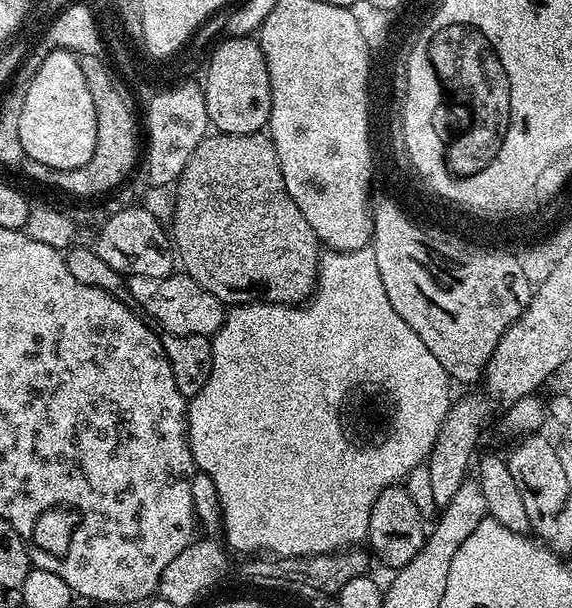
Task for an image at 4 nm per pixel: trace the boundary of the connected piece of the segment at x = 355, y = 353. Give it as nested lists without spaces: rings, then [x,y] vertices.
[[[372,248],[356,249],[350,253],[322,252],[317,287],[308,301],[291,305],[268,305],[259,301],[252,305],[232,306],[211,340],[211,375],[207,375],[203,391],[192,397],[187,405],[189,446],[194,466],[215,483],[219,517],[223,525],[225,521],[224,544],[230,550],[245,553],[243,555],[272,555],[274,558],[317,556],[360,546],[368,535],[368,519],[375,499],[389,485],[404,482],[409,473],[428,462],[451,404],[449,374],[443,371],[443,363],[427,351],[423,339],[419,339],[419,335],[399,319],[395,307],[391,307],[391,299],[387,299],[387,291],[383,291],[383,279],[379,279],[379,267],[375,267]]]

